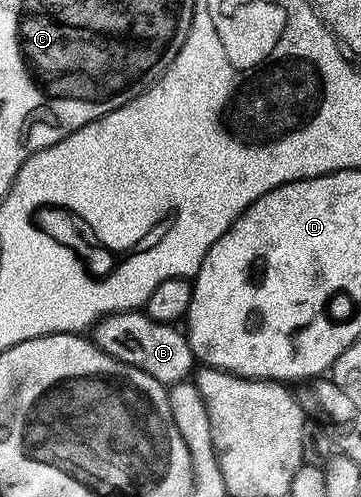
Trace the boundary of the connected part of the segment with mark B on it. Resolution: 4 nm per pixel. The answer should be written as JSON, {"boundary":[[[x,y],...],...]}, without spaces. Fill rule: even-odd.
{"boundary":[[[141,309],[125,310],[119,314],[105,314],[103,318],[98,319],[92,327],[92,341],[108,356],[132,368],[140,368],[140,372],[148,372],[152,380],[169,388],[177,382],[187,381],[196,366],[189,337],[178,329],[177,325],[169,322],[152,320]]]}

